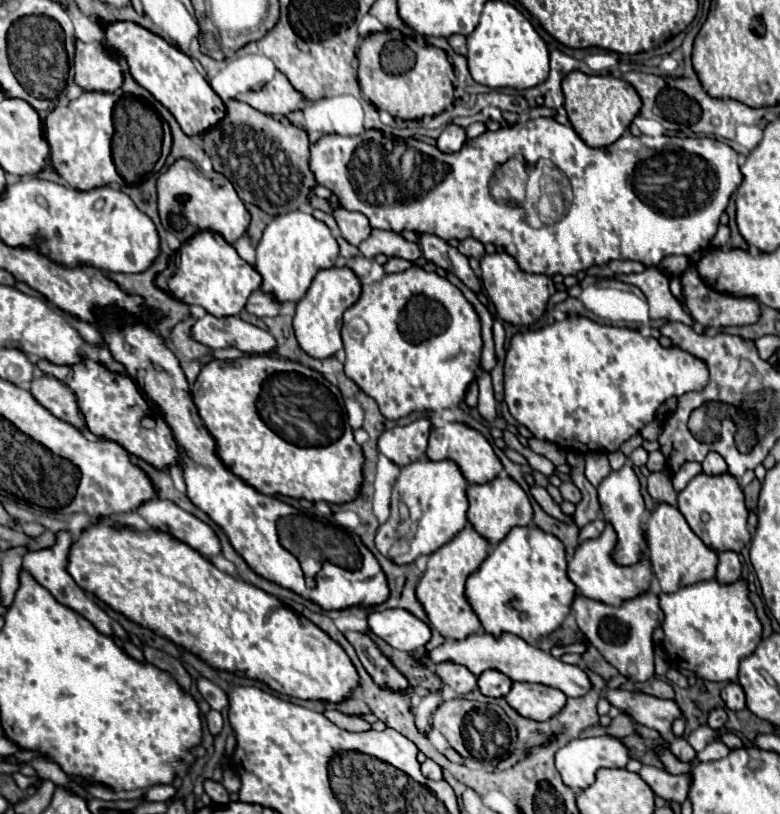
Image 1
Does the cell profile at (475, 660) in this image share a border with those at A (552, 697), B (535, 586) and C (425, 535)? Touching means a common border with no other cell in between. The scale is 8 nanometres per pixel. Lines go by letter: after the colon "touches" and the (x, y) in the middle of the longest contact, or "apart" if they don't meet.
A: touches (544, 685)
B: touches (513, 634)
C: apart

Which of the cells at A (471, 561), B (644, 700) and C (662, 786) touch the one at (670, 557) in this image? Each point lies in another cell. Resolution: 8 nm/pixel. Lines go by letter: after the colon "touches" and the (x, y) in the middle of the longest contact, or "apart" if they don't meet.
A: apart
B: apart
C: apart

